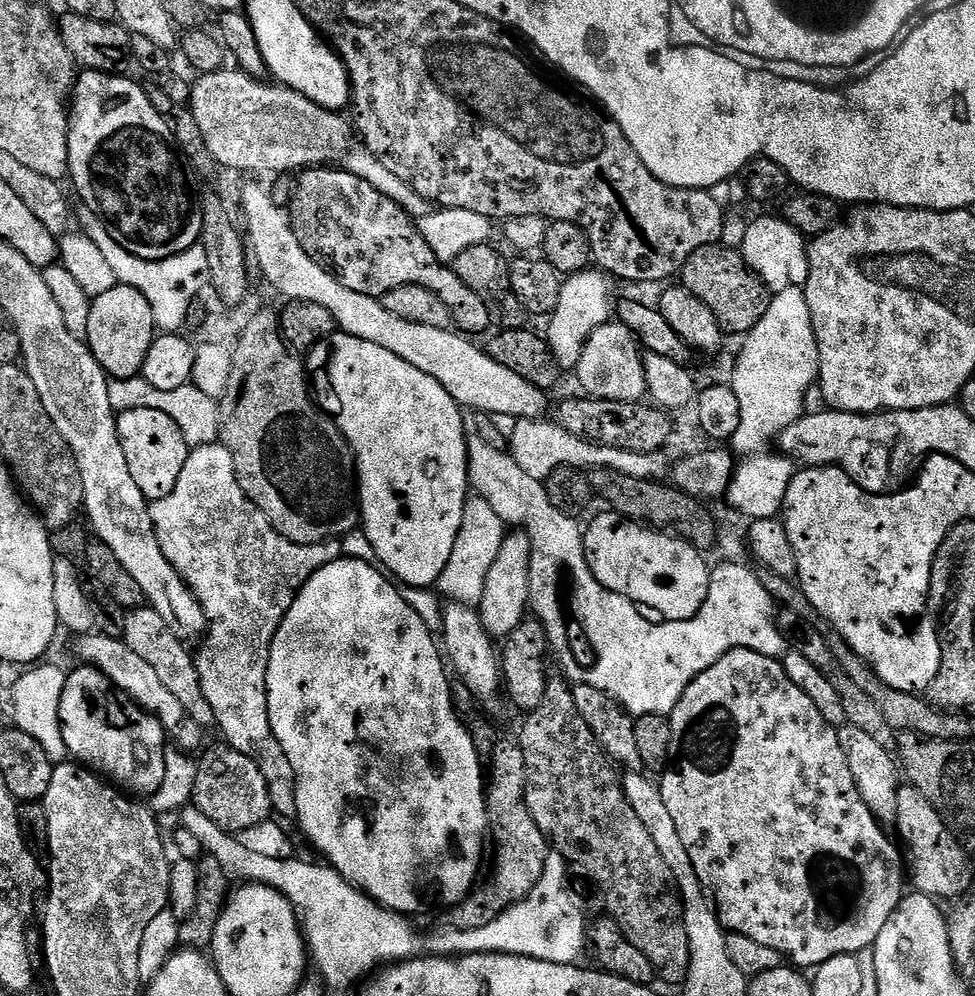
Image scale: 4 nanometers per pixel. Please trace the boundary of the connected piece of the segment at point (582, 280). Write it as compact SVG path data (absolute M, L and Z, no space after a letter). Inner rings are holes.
M589 270L576 276L567 277L560 285L558 306L547 321L546 339L554 358L560 363L561 369L575 369L580 361L580 351L590 334L603 324L609 323L614 316L614 300L612 304L612 284L603 271Z

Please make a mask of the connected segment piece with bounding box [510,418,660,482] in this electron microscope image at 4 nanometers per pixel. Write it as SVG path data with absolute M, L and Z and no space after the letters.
M548 418L518 420L510 437L510 451L514 462L518 462L518 466L522 466L526 474L530 474L530 478L541 482L559 468L609 468L639 480L652 480L659 477L656 475L660 472L660 464L653 453L623 452L621 448L605 448L603 444L594 444L591 440L583 440L581 436L570 434L562 425Z

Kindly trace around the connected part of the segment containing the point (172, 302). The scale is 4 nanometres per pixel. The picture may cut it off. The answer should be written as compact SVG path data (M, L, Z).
M81 207L79 211L79 227L84 235L92 239L94 246L98 246L98 250L102 250L102 254L106 257L106 262L110 262L110 267L114 269L117 281L121 284L129 284L132 288L137 288L145 296L150 302L154 322L165 333L179 333L181 331L180 327L184 324L184 315L187 314L188 307L191 304L193 306L202 286L210 283L208 278L210 265L206 262L206 250L203 244L195 244L190 250L165 260L143 260L123 248L112 237L112 232L104 225L103 220L95 216L91 210Z

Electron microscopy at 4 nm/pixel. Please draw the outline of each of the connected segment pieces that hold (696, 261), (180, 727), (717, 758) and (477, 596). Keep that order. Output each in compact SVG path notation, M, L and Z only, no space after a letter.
M723 242L719 244L707 244L684 263L682 269L683 287L688 288L696 298L702 298L710 310L714 310L714 318L718 318L720 329L725 334L740 332L747 334L758 322L762 322L762 314L770 306L773 293L768 291L767 286L750 270L750 266L744 260L744 253L739 247L729 246Z
M84 634L77 640L80 641L76 644L76 652L84 659L81 661L85 665L102 670L102 674L108 677L128 699L135 700L140 707L158 717L164 731L174 734L174 740L180 743L177 745L181 749L193 750L192 748L199 746L202 729L193 720L185 717L178 698L174 698L174 694L170 694L170 690L166 690L166 686L162 686L158 674L154 674L154 669L144 659L138 658L138 654L134 654L134 650L130 650L130 646L126 646L123 639L115 640L99 634Z
M735 648L733 652L718 658L714 666L698 674L690 686L686 686L682 698L678 698L678 706L674 706L670 713L670 723L670 766L659 777L658 787L662 802L666 802L666 810L670 810L670 818L674 818L674 826L678 826L678 838L682 838L686 854L690 854L694 874L700 887L710 897L720 925L729 933L750 938L758 946L770 946L770 950L778 950L785 961L800 970L815 970L835 956L855 956L858 952L871 949L882 926L892 917L906 895L906 872L902 867L902 856L894 840L892 845L891 838L884 833L887 831L876 819L870 806L866 806L862 794L858 794L854 774L850 774L850 762L846 762L846 754L842 754L839 731L832 728L826 718L818 714L818 706L814 706L814 702L810 702L810 698L806 698L806 694L802 694L802 690L798 690L790 678L786 678L783 663L774 656Z
M471 495L463 508L462 524L458 538L455 539L453 553L450 554L446 569L443 570L436 585L439 593L453 603L479 607L482 592L485 589L486 576L498 556L505 535L506 525L498 514L495 514L494 508L483 496Z

